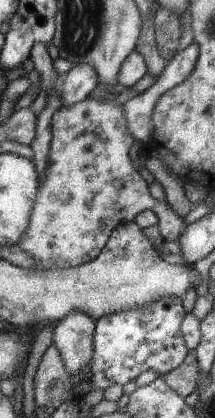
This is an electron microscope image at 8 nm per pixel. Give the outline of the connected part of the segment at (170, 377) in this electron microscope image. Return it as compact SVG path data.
M189 348L184 361L178 367L159 376L166 381L166 385L170 389L173 389L178 395L186 397L194 391L199 374L196 353L194 348Z

